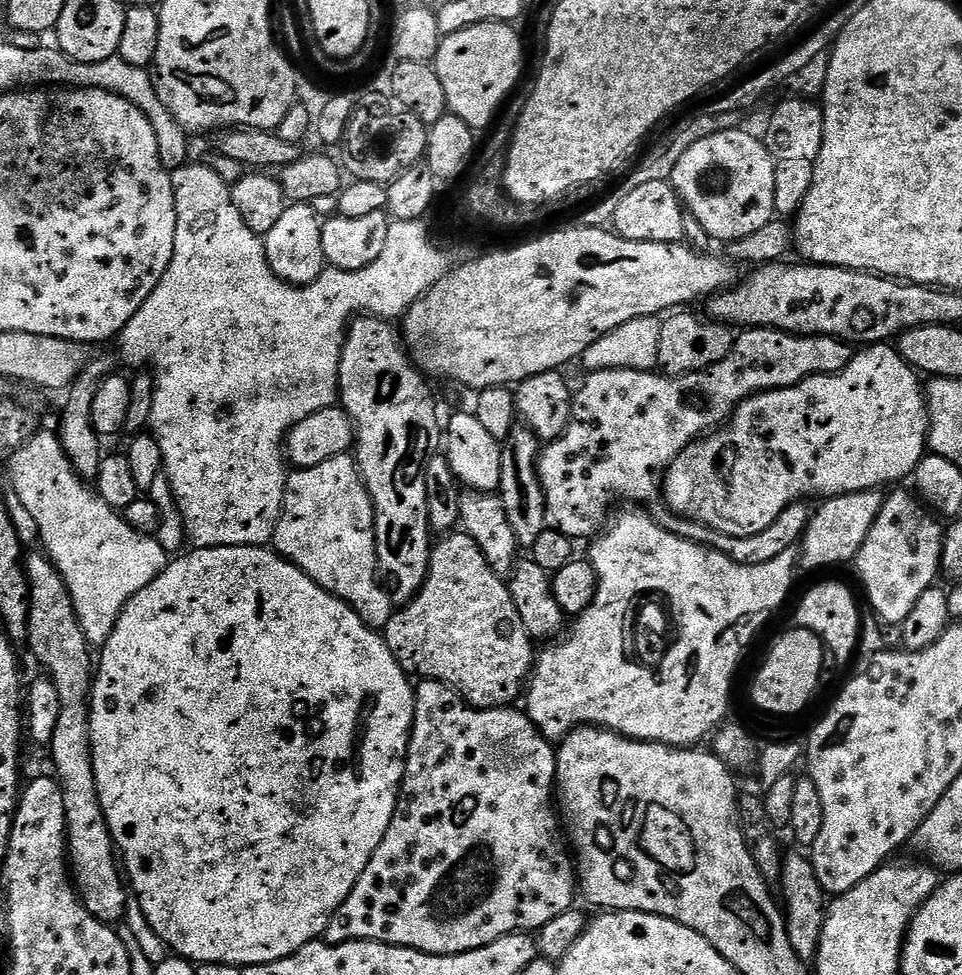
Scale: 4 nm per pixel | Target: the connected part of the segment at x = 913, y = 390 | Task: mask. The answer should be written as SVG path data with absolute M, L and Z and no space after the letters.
M891 343L873 344L857 351L851 362L842 372L811 376L793 388L778 388L771 392L748 397L736 409L730 423L705 435L703 439L694 444L689 444L688 449L668 467L668 474L664 478L662 500L668 503L672 512L685 516L688 520L697 520L724 536L760 536L763 537L780 519L780 515L796 504L795 500L808 500L811 496L819 498L833 498L836 496L853 496L856 492L875 492L884 490L887 484L896 484L913 475L916 467L926 455L928 448L928 397L925 385L920 384L921 377L916 369L912 368L900 356L899 351Z

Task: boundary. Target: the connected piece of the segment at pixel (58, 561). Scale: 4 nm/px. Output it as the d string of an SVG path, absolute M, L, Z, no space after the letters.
M37 431L12 456L10 467L11 491L38 524L39 543L68 587L82 634L89 645L103 646L124 607L162 575L170 556L153 537L133 532L123 515L80 479L55 431Z

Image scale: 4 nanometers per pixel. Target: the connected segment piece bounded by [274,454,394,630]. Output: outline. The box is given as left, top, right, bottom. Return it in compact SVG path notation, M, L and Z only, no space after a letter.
M351 455L335 456L313 468L288 472L284 509L276 523L274 548L295 568L305 572L319 588L353 608L369 628L383 630L390 622L394 605L391 596L382 590L376 571L376 515L360 469Z

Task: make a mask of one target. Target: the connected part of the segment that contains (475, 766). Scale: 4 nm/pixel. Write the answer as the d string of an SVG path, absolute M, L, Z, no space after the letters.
M421 679L414 688L416 697L414 698L414 726L410 734L410 742L408 743L408 757L404 763L404 783L400 786L400 796L396 799L396 809L394 810L394 818L390 822L390 826L386 830L386 834L382 838L382 842L378 846L378 850L374 850L374 854L370 858L370 862L366 866L366 870L362 874L362 878L358 878L358 882L354 886L354 890L346 898L346 902L342 902L342 906L335 914L332 915L332 921L328 923L323 939L329 944L341 944L342 942L350 942L351 940L373 940L374 942L382 942L383 944L397 944L403 948L413 948L419 952L426 954L438 954L445 956L446 954L462 954L470 950L478 950L482 946L486 946L490 942L494 942L503 936L509 936L512 932L527 932L538 930L542 926L546 926L546 922L550 922L554 918L558 918L558 914L562 914L566 909L573 907L575 896L578 896L578 872L574 867L574 856L570 851L569 845L566 843L565 833L562 831L561 821L558 819L557 809L554 807L554 785L556 782L556 753L553 741L548 740L542 733L536 729L534 722L528 717L527 711L521 710L516 706L505 706L502 708L474 708L460 693L455 692L453 688L449 688L447 684L440 684L436 680Z

